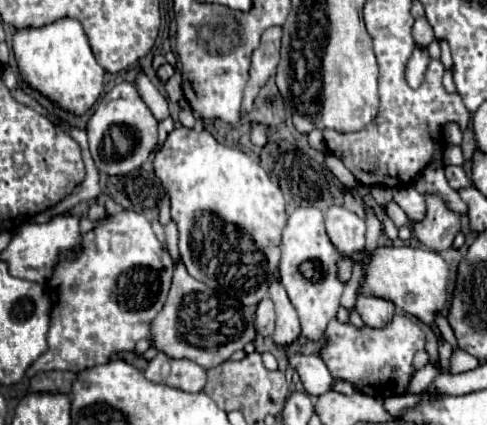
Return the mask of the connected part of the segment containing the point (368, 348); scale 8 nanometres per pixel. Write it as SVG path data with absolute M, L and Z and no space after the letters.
M395 315L385 327L373 329L369 325L355 327L351 321L341 323L331 319L325 329L325 345L319 357L335 379L349 381L357 391L373 397L401 395L409 389L415 375L413 355L425 347L425 333L417 323L405 315Z

